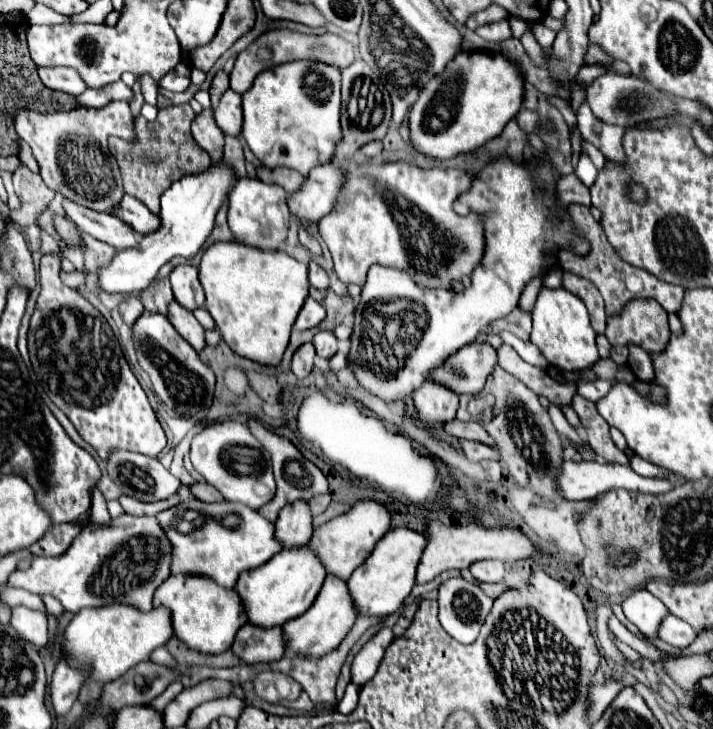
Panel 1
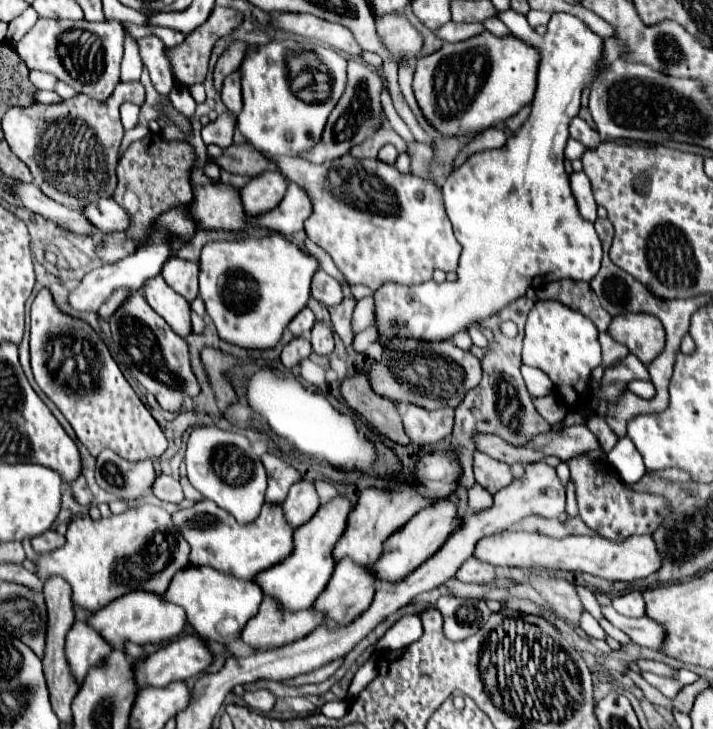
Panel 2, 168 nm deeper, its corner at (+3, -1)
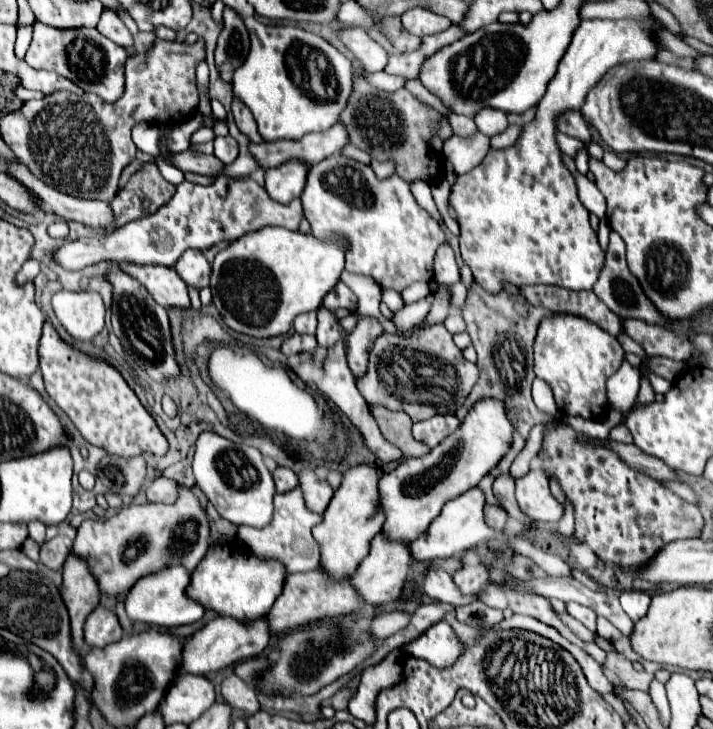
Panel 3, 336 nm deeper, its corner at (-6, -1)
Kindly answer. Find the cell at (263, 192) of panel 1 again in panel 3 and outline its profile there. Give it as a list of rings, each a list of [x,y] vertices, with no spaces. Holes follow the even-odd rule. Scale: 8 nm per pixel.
[[[284,162],[282,166],[266,170],[266,192],[276,202],[288,204],[294,196],[302,194],[302,186],[306,184],[306,162]]]

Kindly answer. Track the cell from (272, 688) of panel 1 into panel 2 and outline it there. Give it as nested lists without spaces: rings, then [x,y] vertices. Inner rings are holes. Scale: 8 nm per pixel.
[[[261,688],[261,690],[255,690],[255,692],[245,692],[243,700],[245,700],[247,704],[259,704],[261,712],[269,712],[269,710],[273,710],[273,704],[275,704],[277,698],[275,698],[273,692]]]

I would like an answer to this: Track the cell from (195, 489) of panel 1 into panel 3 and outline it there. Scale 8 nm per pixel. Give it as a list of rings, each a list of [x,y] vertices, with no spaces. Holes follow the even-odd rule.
[[[166,476],[150,482],[150,486],[146,488],[146,500],[148,502],[174,502],[178,496],[178,482],[170,480]]]

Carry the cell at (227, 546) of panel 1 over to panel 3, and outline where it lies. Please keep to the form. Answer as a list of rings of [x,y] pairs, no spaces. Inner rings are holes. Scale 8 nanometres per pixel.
[[[300,486],[286,494],[276,494],[274,498],[274,518],[268,526],[264,528],[250,528],[250,526],[240,526],[236,534],[236,542],[248,548],[252,554],[258,554],[260,558],[276,558],[280,560],[286,570],[292,572],[310,572],[320,566],[320,546],[312,536],[312,528],[322,522],[322,514],[312,512],[304,504],[304,496]]]

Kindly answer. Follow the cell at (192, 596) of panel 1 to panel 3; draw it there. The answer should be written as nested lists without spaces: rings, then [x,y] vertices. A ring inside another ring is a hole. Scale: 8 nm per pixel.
[[[216,544],[210,546],[202,562],[192,572],[192,582],[188,596],[202,602],[206,608],[218,612],[220,616],[234,616],[244,622],[254,620],[270,612],[278,594],[282,592],[286,580],[286,570],[278,560],[262,560],[238,546]]]

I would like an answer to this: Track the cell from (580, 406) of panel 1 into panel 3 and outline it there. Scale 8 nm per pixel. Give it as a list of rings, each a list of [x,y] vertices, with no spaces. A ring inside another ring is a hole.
[[[618,424],[612,432],[610,432],[610,438],[614,442],[624,442],[624,444],[632,444],[632,438],[630,438],[630,430],[626,430],[624,424]]]

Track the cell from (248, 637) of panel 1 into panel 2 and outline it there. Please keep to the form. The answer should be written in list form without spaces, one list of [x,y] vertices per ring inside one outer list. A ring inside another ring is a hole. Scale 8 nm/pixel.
[[[265,596],[257,616],[253,616],[243,628],[241,640],[253,650],[279,648],[293,640],[305,638],[311,630],[321,624],[321,620],[323,618],[311,608],[299,612],[279,610],[275,600]]]

